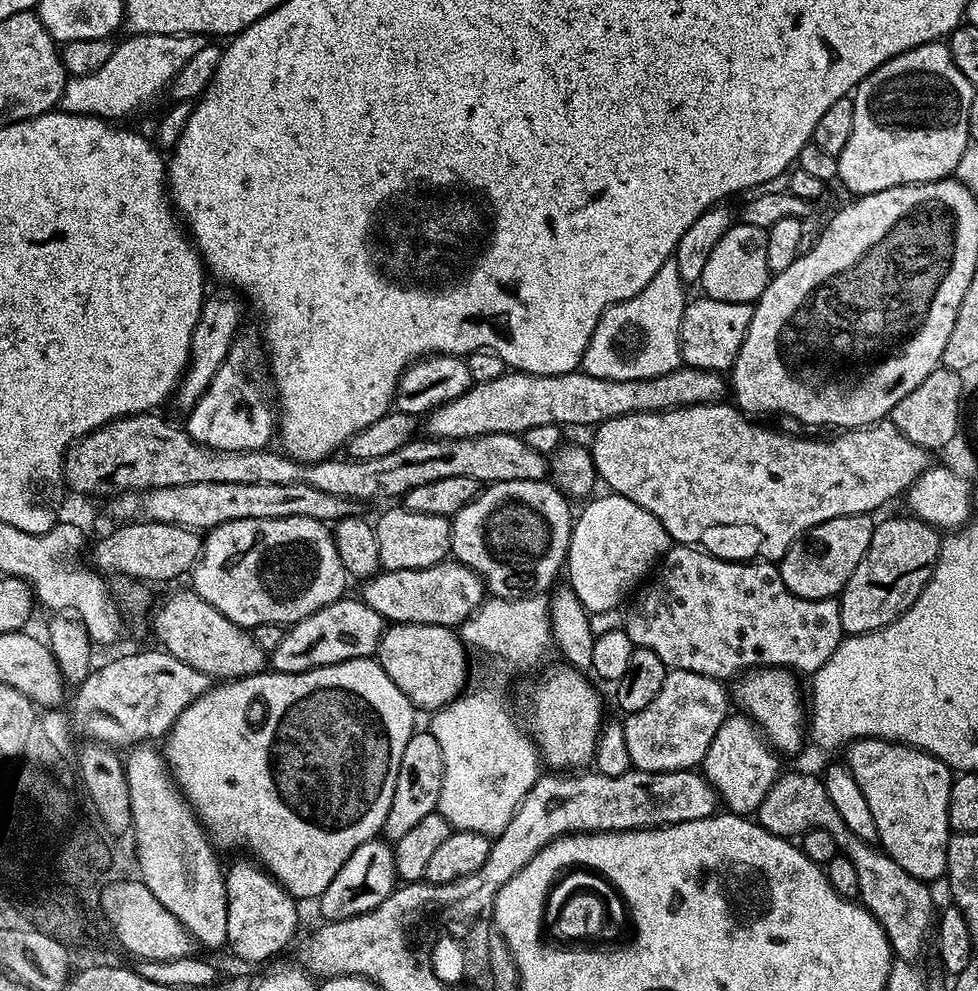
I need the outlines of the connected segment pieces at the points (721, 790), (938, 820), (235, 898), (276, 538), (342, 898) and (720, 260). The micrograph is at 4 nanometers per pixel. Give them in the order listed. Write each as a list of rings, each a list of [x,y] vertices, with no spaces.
[[[729,714],[718,726],[718,734],[714,734],[714,742],[710,742],[710,750],[706,750],[702,775],[727,811],[748,816],[759,808],[762,798],[774,786],[774,782],[782,774],[781,757],[766,743],[752,719],[743,714]]]
[[[854,740],[847,745],[846,763],[878,826],[879,847],[906,874],[933,882],[947,873],[946,846],[950,835],[948,807],[954,779],[953,769],[936,756],[890,740]]]
[[[259,863],[227,865],[224,873],[226,886],[227,951],[232,951],[248,964],[260,964],[276,956],[296,936],[300,912],[296,897],[290,895]]]
[[[295,516],[294,518],[246,518],[245,520],[219,524],[217,528],[211,529],[203,537],[200,556],[196,559],[196,566],[190,573],[191,580],[191,591],[197,592],[203,600],[210,602],[210,606],[214,606],[214,610],[226,614],[226,618],[230,618],[230,622],[249,630],[254,626],[262,626],[262,622],[274,622],[285,626],[297,624],[302,618],[306,618],[341,599],[345,595],[344,587],[350,583],[350,577],[342,566],[342,558],[338,558],[338,546],[333,529],[323,520],[302,518],[301,516]]]
[[[380,838],[368,840],[362,846],[358,846],[358,850],[354,850],[354,854],[346,858],[338,874],[330,878],[330,886],[326,886],[326,890],[318,897],[320,912],[324,915],[323,919],[328,922],[366,914],[374,910],[374,906],[386,902],[386,898],[397,884],[393,845]]]
[[[743,222],[733,223],[732,229],[714,246],[702,270],[700,284],[703,295],[710,300],[747,304],[759,300],[766,290],[770,273],[766,266],[766,232],[758,226]]]

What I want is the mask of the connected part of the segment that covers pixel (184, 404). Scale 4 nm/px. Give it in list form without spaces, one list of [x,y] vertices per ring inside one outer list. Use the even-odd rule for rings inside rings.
[[[228,286],[217,287],[217,292],[205,299],[198,322],[194,326],[194,334],[190,338],[190,354],[188,355],[188,367],[184,369],[184,376],[176,386],[174,401],[184,414],[192,411],[198,398],[210,386],[214,374],[224,365],[226,354],[230,350],[233,340],[238,335],[236,327],[240,324],[240,315],[244,312],[245,301],[241,293]]]

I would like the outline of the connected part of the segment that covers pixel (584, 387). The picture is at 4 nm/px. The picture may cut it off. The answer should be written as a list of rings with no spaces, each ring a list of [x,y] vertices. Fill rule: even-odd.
[[[687,366],[678,367],[658,378],[630,382],[594,378],[583,370],[557,376],[532,376],[528,372],[508,370],[502,378],[473,384],[458,398],[427,413],[427,435],[438,440],[469,440],[482,434],[523,434],[530,430],[530,426],[599,426],[606,420],[628,413],[662,412],[686,405],[719,403],[727,392],[728,384],[721,373]]]

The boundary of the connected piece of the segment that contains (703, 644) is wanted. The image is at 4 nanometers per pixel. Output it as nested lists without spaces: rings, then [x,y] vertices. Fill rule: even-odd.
[[[699,546],[669,547],[668,551],[664,553],[662,559],[659,561],[658,567],[655,569],[651,579],[631,597],[630,603],[623,613],[622,627],[626,635],[632,639],[635,647],[654,650],[654,654],[658,654],[658,658],[662,658],[662,662],[670,670],[673,668],[690,670],[694,674],[709,676],[721,682],[731,681],[733,678],[739,677],[741,674],[754,668],[786,668],[797,674],[803,674],[803,672],[805,674],[814,673],[824,665],[826,658],[830,658],[830,654],[834,654],[834,650],[846,635],[842,630],[842,614],[840,613],[839,599],[811,600],[810,598],[798,598],[782,582],[779,567],[775,563],[723,560],[717,556],[711,556],[709,552],[705,552]]]

